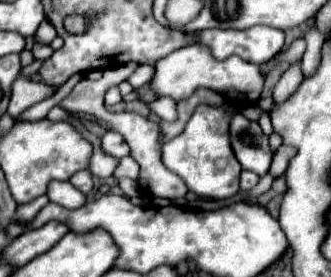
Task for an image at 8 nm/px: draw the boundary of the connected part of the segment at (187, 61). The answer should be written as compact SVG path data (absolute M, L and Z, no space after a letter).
M192 44L192 46L174 50L172 54L160 58L154 64L154 76L150 80L150 88L158 98L170 96L174 102L180 102L180 100L190 98L198 88L208 88L208 90L214 90L214 92L226 96L230 102L240 104L242 108L252 106L260 100L262 86L264 86L264 76L260 72L258 64L246 62L240 56L216 60L212 56L210 48L204 44Z

